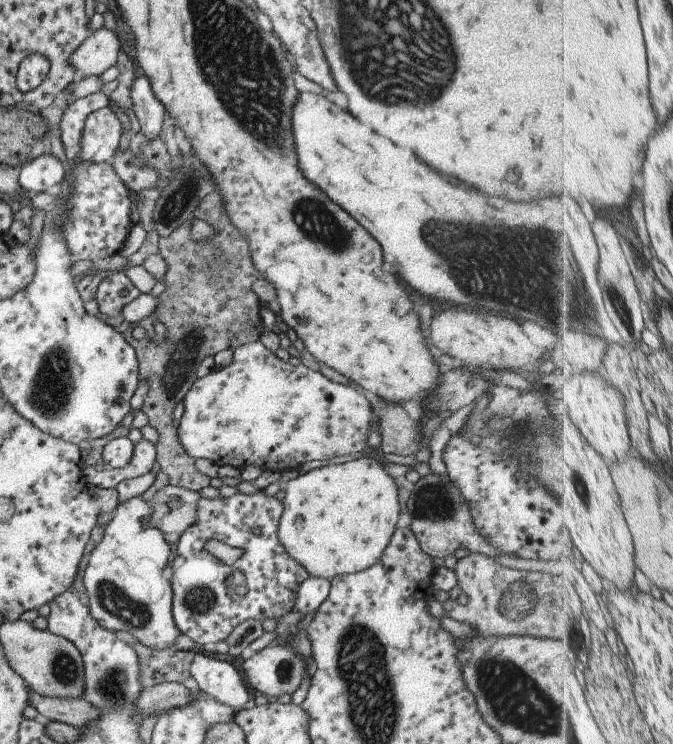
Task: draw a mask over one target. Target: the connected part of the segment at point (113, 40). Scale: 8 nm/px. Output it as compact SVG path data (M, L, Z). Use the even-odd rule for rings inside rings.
M102 27L96 32L90 32L82 42L82 46L78 46L72 52L68 62L85 77L99 76L116 64L119 52L120 42L117 34Z

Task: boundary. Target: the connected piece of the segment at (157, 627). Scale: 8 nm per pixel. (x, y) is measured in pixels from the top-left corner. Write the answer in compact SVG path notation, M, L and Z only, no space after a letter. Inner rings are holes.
M142 496L132 497L123 503L120 502L120 505L114 510L113 515L107 518L107 527L105 528L102 540L100 540L100 544L92 550L90 558L82 567L81 584L83 585L86 594L88 594L89 612L92 615L92 618L100 623L100 626L103 626L106 630L112 632L120 632L120 630L122 630L122 632L128 632L136 638L138 644L146 646L146 648L150 648L150 650L164 650L172 648L176 638L181 634L174 622L171 611L171 580L168 580L168 578L164 576L164 568L166 568L166 564L168 564L169 555L172 550L175 549L175 544L172 537L167 536L165 533L149 524L151 518L150 514L150 507L146 504L146 501L142 499Z

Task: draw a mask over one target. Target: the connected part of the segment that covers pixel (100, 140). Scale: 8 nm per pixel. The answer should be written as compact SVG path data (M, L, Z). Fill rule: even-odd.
M108 107L86 117L80 139L80 162L111 163L122 138L122 122Z

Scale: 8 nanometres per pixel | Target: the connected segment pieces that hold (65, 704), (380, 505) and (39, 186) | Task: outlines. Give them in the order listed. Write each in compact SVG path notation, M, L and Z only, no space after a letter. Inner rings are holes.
M30 693L29 700L29 704L44 716L44 721L61 722L82 728L90 726L100 716L96 706L84 698L44 698L40 694Z
M357 458L340 464L315 468L304 475L294 476L283 484L284 510L278 524L278 540L309 576L331 581L343 574L358 574L372 568L380 560L400 520L404 505L400 503L398 487L386 468L374 458Z
M42 154L21 167L18 182L27 195L54 191L64 178L64 165L54 154Z

